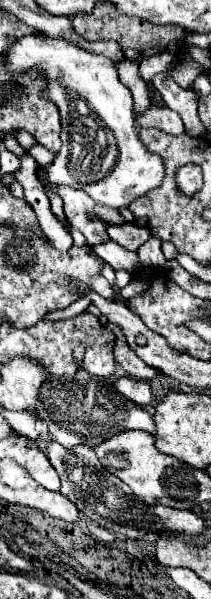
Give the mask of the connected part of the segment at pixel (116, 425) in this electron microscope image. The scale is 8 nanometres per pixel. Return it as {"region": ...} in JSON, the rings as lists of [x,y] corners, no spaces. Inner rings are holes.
{"region":[[[75,347],[77,371],[73,377],[63,379],[51,377],[51,381],[43,383],[43,387],[39,389],[35,411],[37,417],[47,423],[49,435],[57,443],[63,443],[63,447],[73,449],[75,445],[95,447],[101,441],[129,429],[141,429],[153,433],[153,417],[145,409],[141,409],[139,405],[131,403],[125,395],[121,395],[109,379],[87,375],[87,371],[83,369],[83,357],[81,357],[83,353],[85,353],[83,347]]]}

